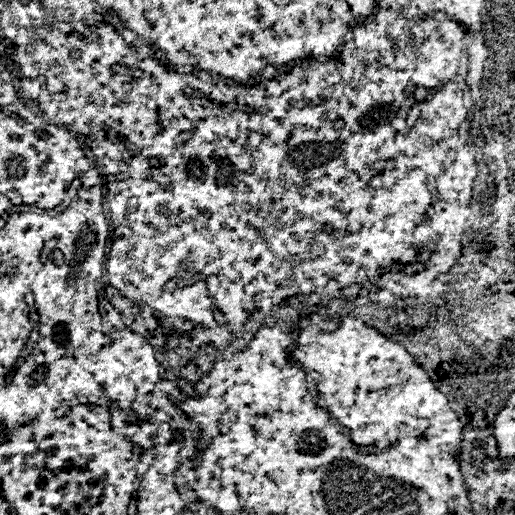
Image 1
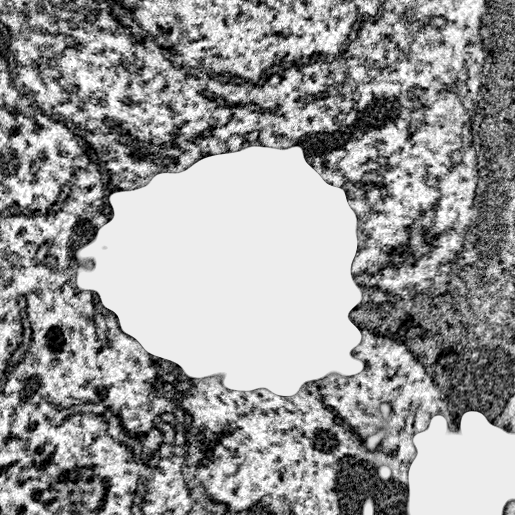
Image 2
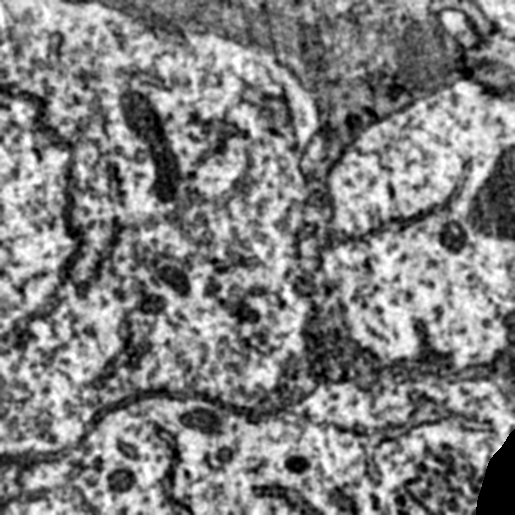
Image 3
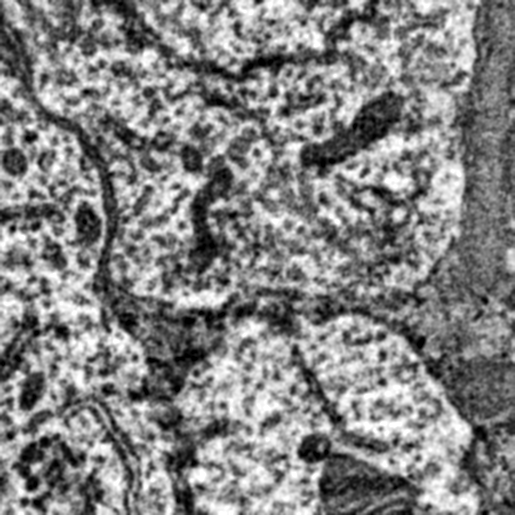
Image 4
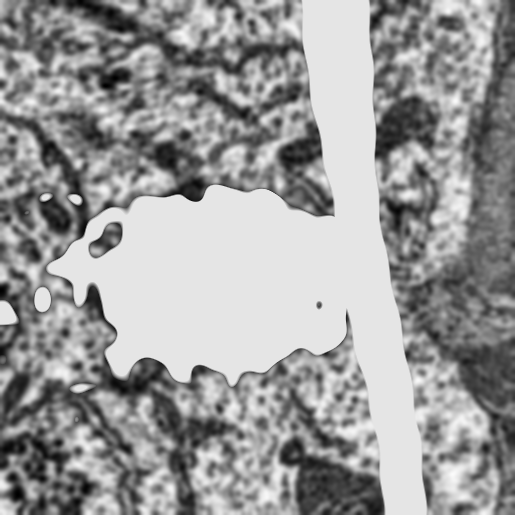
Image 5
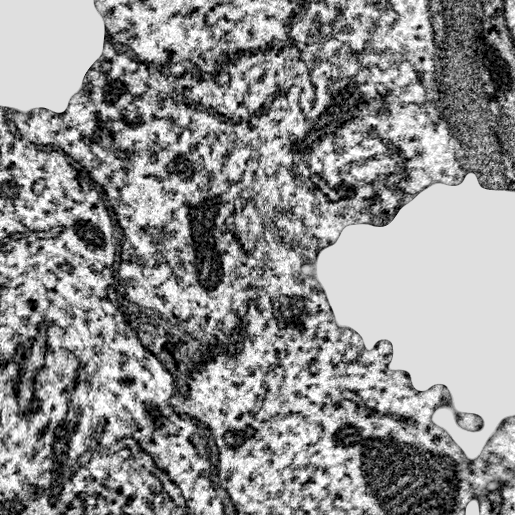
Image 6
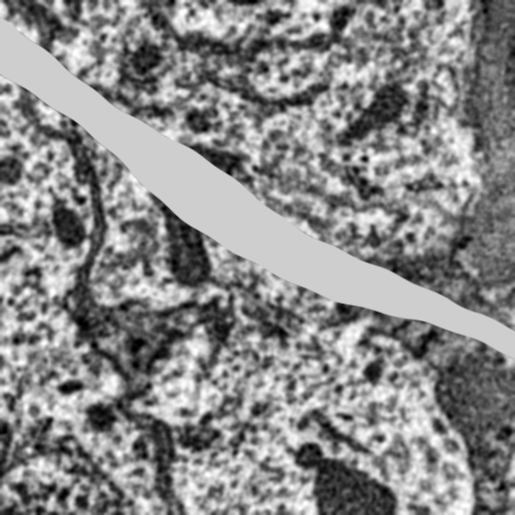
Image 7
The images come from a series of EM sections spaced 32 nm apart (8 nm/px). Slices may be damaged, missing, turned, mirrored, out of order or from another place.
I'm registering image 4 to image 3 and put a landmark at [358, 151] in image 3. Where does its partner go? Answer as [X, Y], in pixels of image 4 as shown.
[380, 337]

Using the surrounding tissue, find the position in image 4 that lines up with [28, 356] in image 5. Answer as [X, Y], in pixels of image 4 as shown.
[40, 360]

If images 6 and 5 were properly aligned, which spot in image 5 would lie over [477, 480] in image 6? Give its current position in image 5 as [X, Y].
[444, 500]

